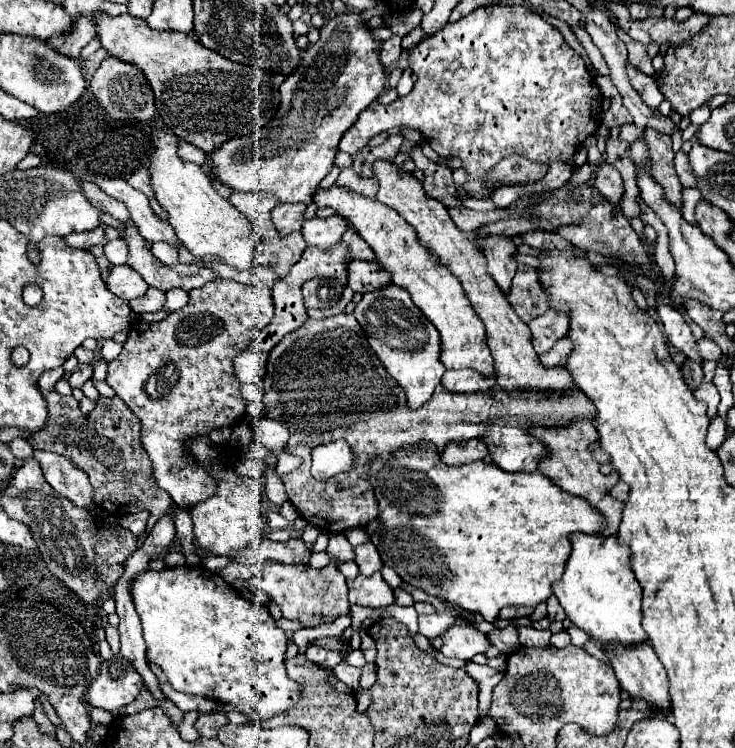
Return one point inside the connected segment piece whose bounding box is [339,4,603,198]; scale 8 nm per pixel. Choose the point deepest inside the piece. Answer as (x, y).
(501, 81)

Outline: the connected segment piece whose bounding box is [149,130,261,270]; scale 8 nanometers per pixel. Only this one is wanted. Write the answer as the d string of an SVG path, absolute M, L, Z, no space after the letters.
M155 130L155 150L149 156L155 198L167 210L169 222L175 228L177 238L187 246L193 256L213 256L237 270L251 270L255 266L255 248L261 240L253 234L253 228L245 214L239 212L227 198L217 194L207 172L201 166L185 162L177 156L177 142L177 136Z

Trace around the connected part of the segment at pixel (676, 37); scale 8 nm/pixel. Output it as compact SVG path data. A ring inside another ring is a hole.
M611 2L609 10L615 16L615 20L619 22L619 26L625 28L625 32L629 32L635 40L639 40L643 44L649 44L649 42L663 44L665 40L671 40L671 46L679 46L689 36L693 36L695 30L701 30L701 26L709 20L709 18L701 18L701 14L693 14L685 22L675 22L675 20L667 20L667 18L647 18L647 20L633 22L629 18L629 10L625 6Z

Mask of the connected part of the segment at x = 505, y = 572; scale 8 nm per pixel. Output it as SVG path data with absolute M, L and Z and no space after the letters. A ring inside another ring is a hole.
M437 450L397 454L389 462L373 460L371 484L379 500L379 530L371 536L371 542L377 546L381 560L409 584L427 594L445 590L447 602L479 612L487 622L493 622L507 604L535 608L545 602L569 560L569 536L573 532L599 534L605 530L601 512L589 506L585 498L567 494L541 472L505 472L483 460L465 466L445 466ZM433 578L445 578L445 586L437 586Z

